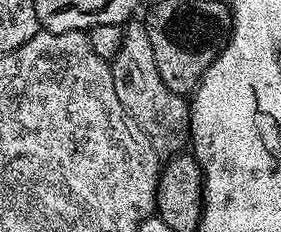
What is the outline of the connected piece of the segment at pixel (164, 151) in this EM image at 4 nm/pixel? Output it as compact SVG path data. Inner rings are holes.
M133 17L123 24L124 36L122 47L111 59L110 64L114 79L114 92L122 101L125 116L142 129L142 133L150 141L150 145L161 157L171 157L185 150L189 142L188 113L189 104L185 96L176 95L166 85L162 85L162 77L158 77L158 69L154 65L154 57L150 49L150 33L146 29L144 19Z

